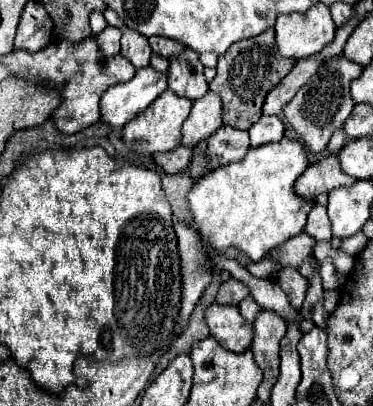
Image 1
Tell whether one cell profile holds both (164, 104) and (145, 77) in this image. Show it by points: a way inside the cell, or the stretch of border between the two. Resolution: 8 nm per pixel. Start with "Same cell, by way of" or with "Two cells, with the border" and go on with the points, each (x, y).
Two cells, with the border (121, 130), (132, 118), (146, 110), (164, 90), (168, 89)

